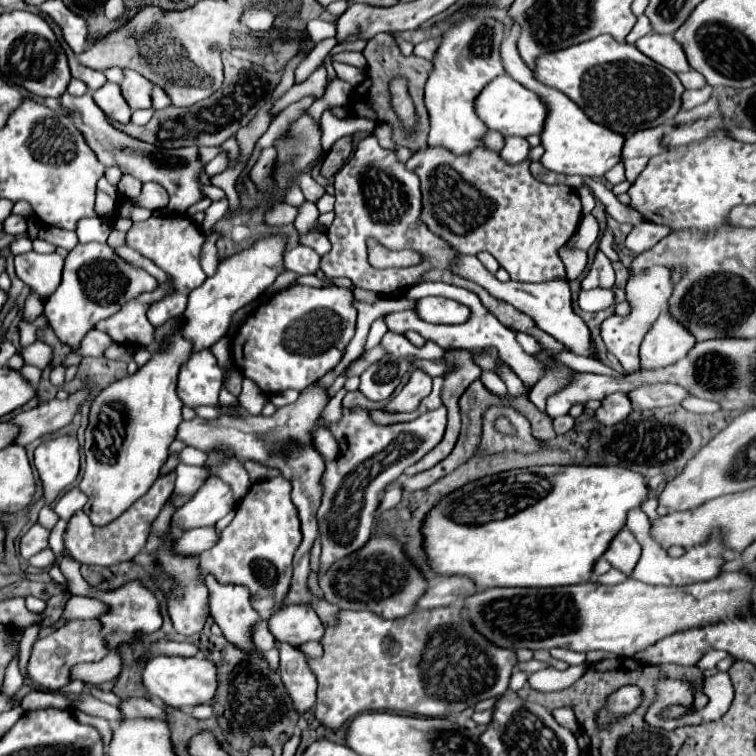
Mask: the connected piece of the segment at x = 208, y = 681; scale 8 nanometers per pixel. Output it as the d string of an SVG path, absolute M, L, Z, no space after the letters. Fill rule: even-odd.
M155 656L143 670L145 688L159 696L165 704L185 710L199 704L209 704L217 694L217 668L205 658L183 658L183 656Z

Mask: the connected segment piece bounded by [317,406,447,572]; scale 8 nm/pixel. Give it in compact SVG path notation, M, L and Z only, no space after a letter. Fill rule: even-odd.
M441 406L431 410L413 422L393 424L393 426L375 426L369 420L369 412L355 410L343 412L339 424L329 426L335 432L339 444L339 456L333 462L327 462L327 472L323 476L323 502L317 512L319 534L321 534L321 568L327 570L327 564L355 552L361 548L373 532L373 514L379 506L381 494L393 484L407 466L419 462L427 452L431 452L445 434L447 426L447 408Z

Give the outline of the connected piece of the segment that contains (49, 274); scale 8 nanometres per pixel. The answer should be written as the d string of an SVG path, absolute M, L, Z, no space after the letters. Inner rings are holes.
M31 251L14 258L16 274L29 284L41 298L51 296L61 281L63 258L59 254L39 254Z

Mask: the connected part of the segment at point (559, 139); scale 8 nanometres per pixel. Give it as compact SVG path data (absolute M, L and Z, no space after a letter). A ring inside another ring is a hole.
M511 28L509 38L501 44L501 60L505 66L505 72L521 82L527 88L533 88L533 92L539 92L547 104L551 104L551 116L547 116L547 124L541 132L541 144L545 148L545 154L541 156L541 164L551 170L551 172L561 172L561 174L579 174L587 178L603 178L607 170L611 170L619 160L621 160L621 150L623 150L623 134L617 134L609 128L603 128L601 124L595 124L593 120L587 118L587 114L573 104L573 100L567 100L563 92L555 92L553 88L547 88L535 76L531 70L523 64L517 48L515 48L515 38L519 38L519 28Z

